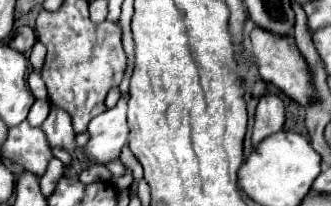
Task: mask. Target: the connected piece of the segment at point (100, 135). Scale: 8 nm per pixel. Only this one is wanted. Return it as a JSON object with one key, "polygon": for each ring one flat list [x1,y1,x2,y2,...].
{"polygon":[[123,95,113,109,107,109,89,123,91,139,85,147,85,155,97,163,115,161,127,143,127,99]]}

